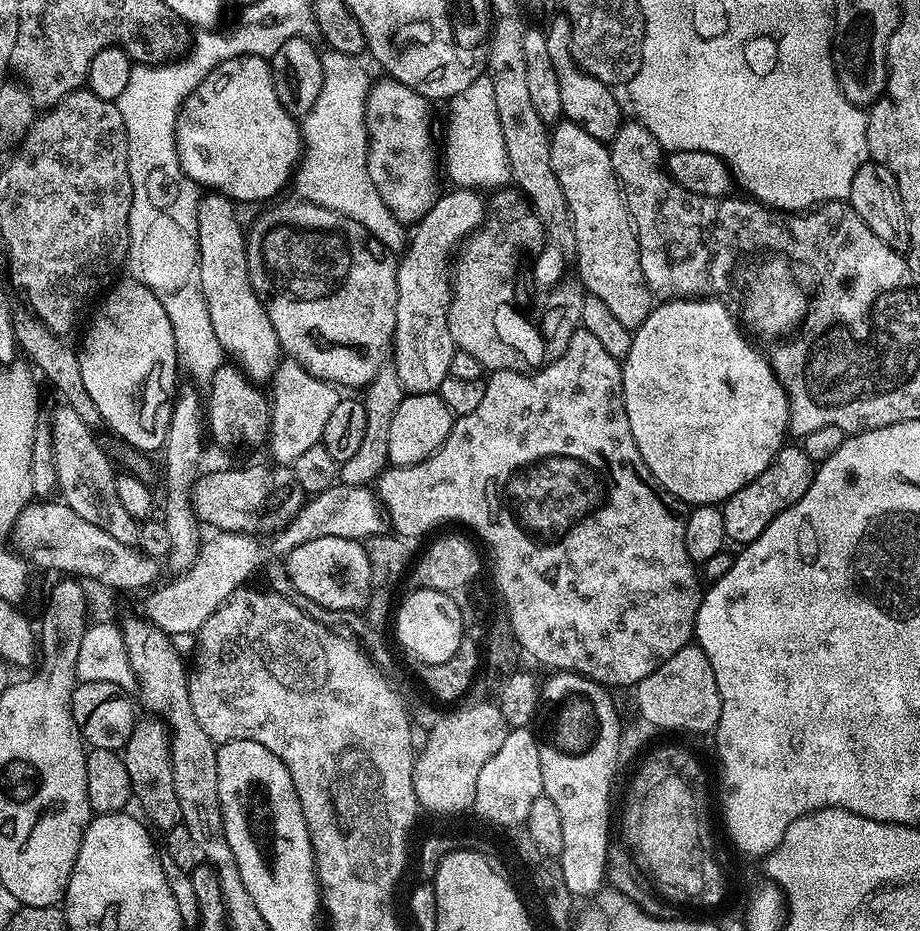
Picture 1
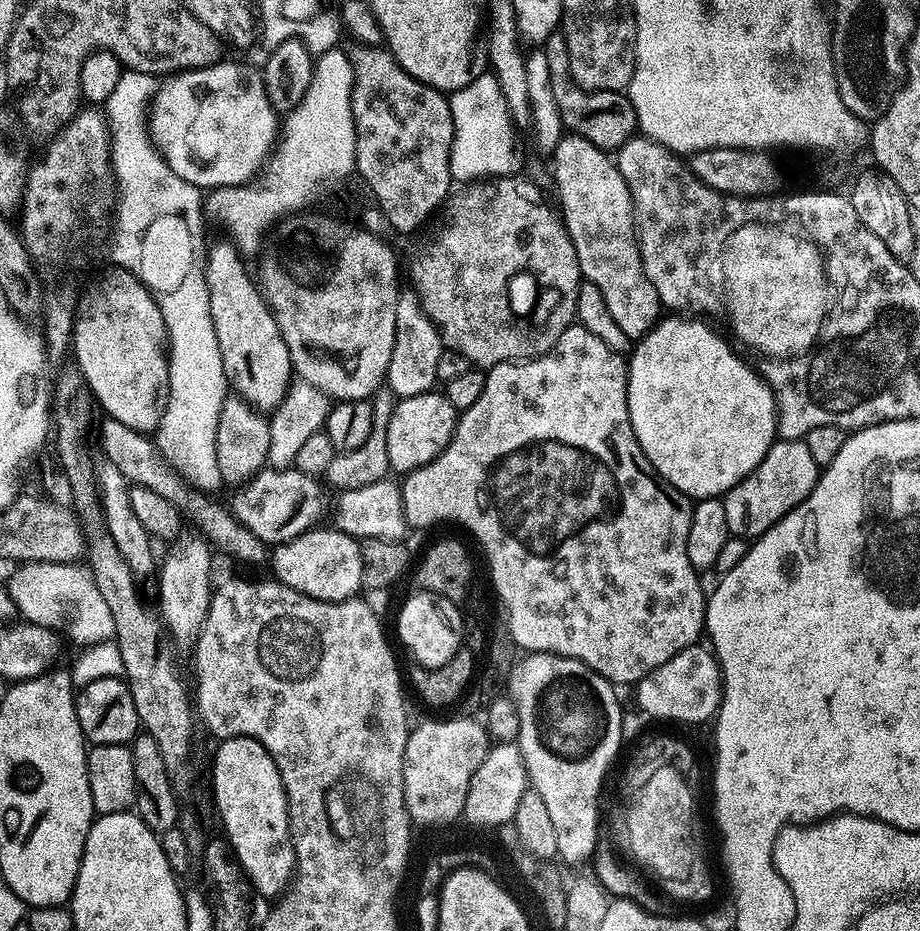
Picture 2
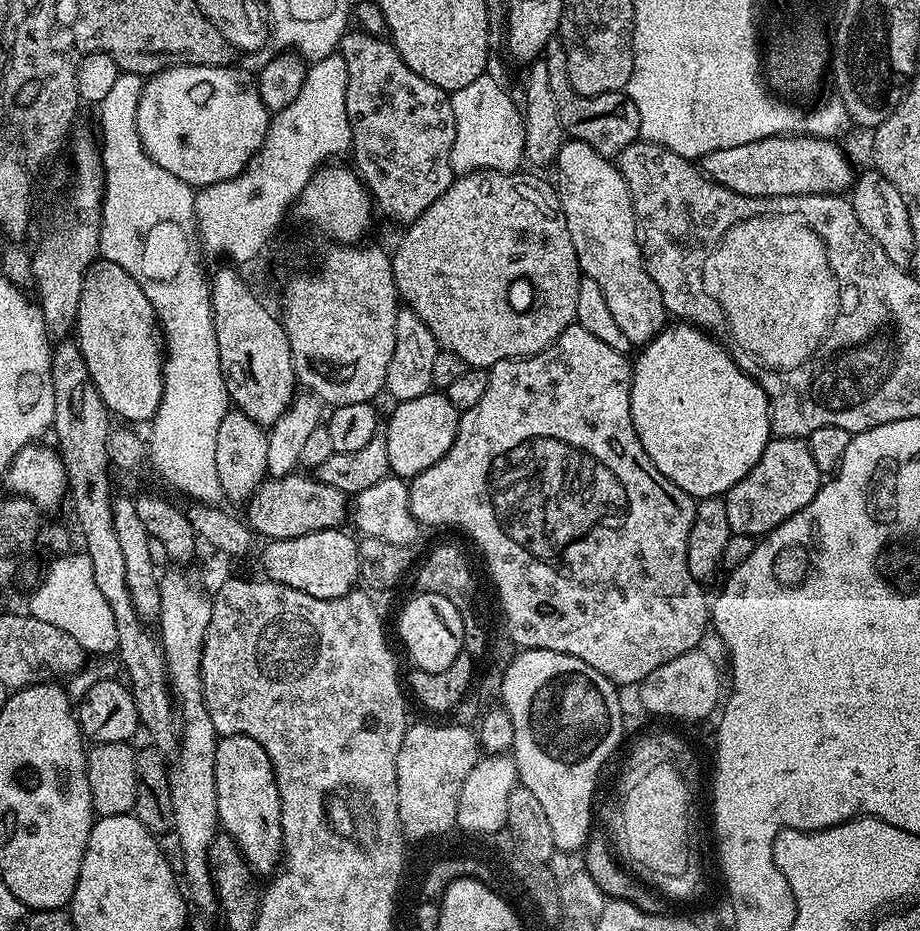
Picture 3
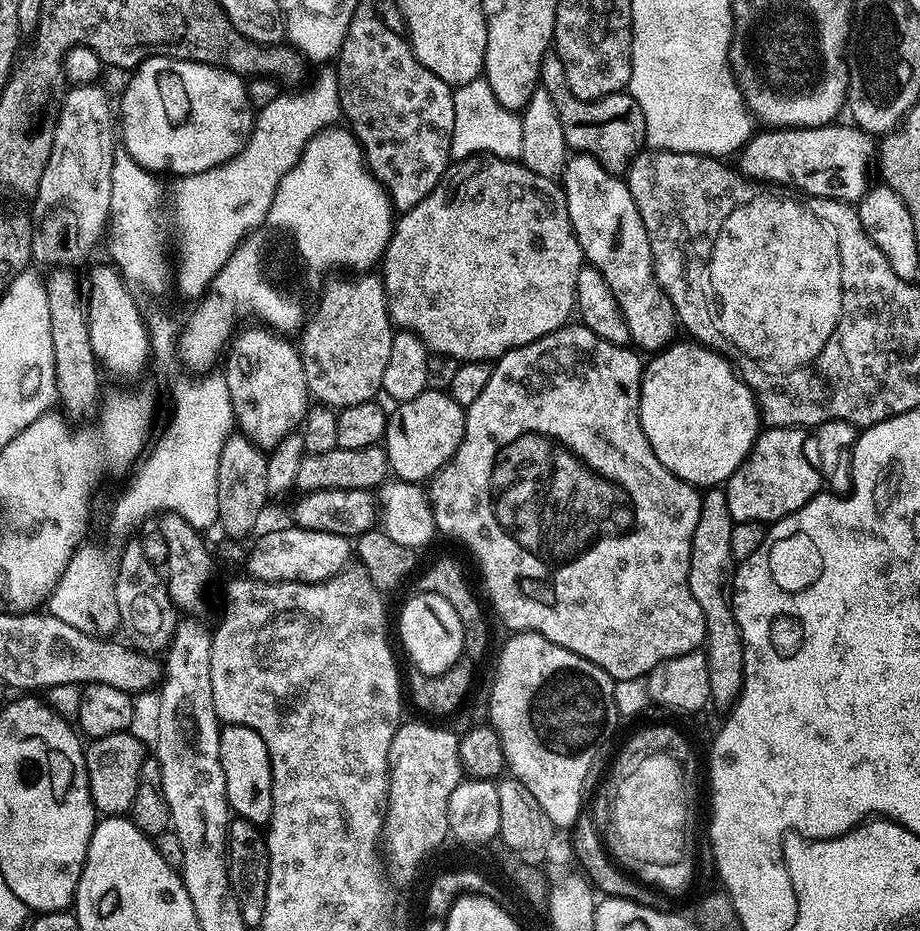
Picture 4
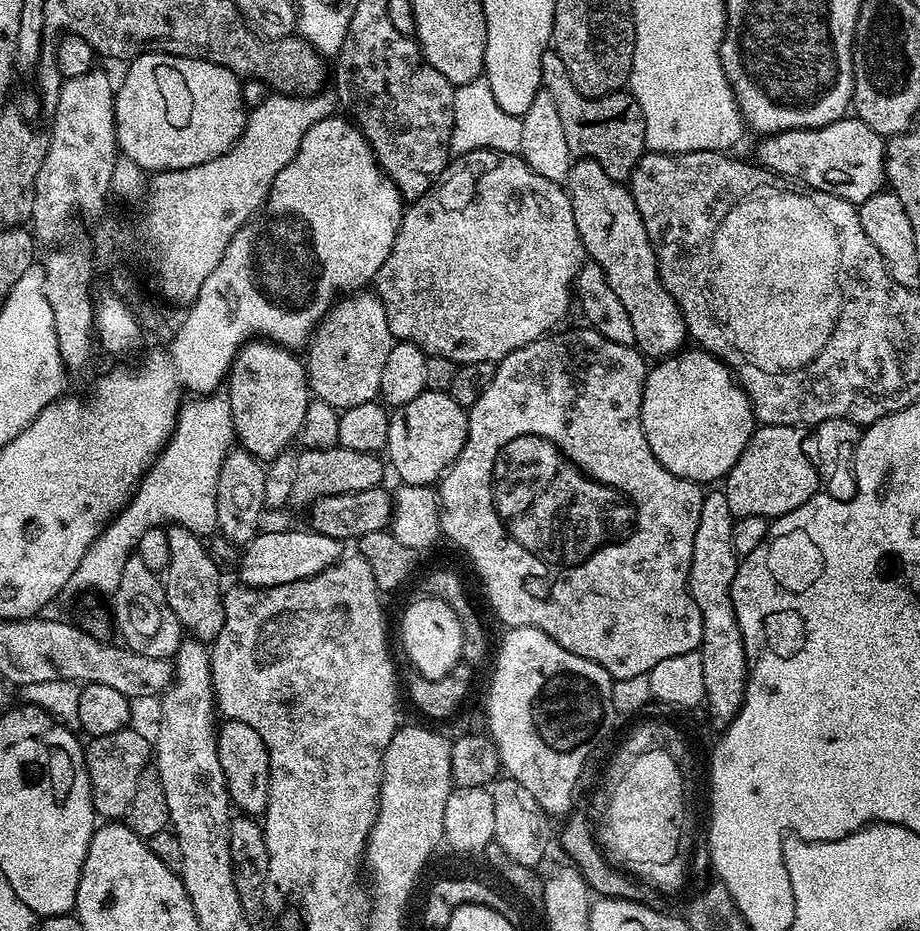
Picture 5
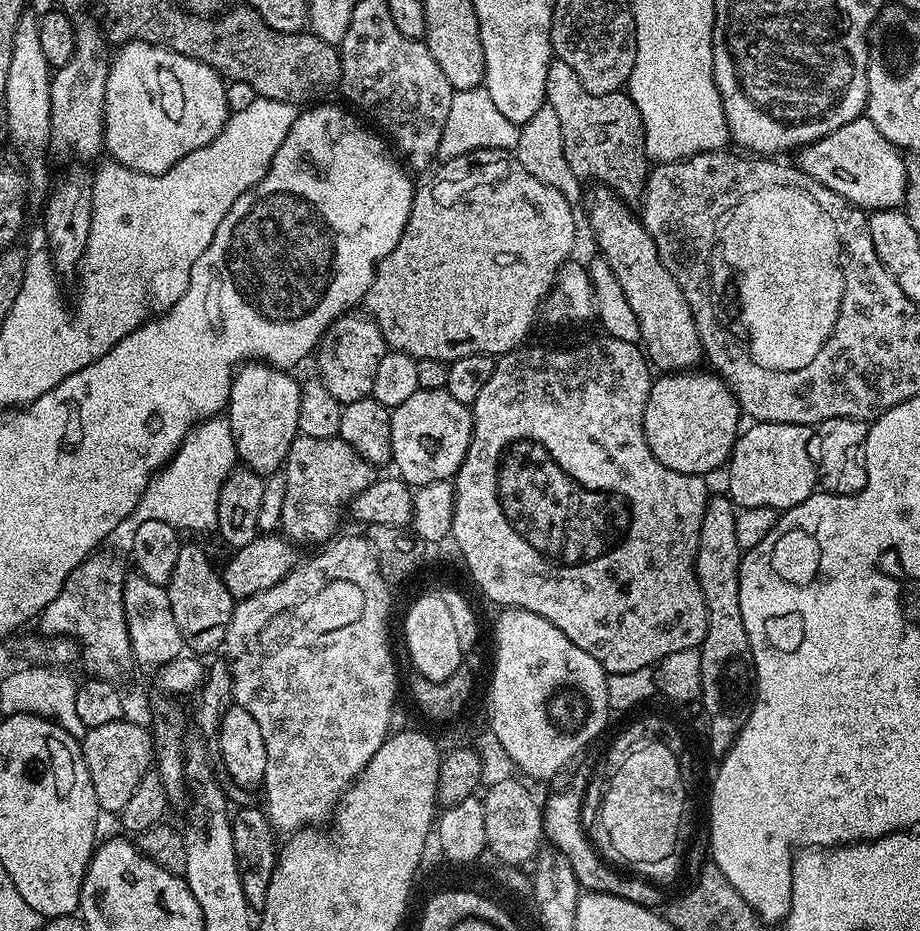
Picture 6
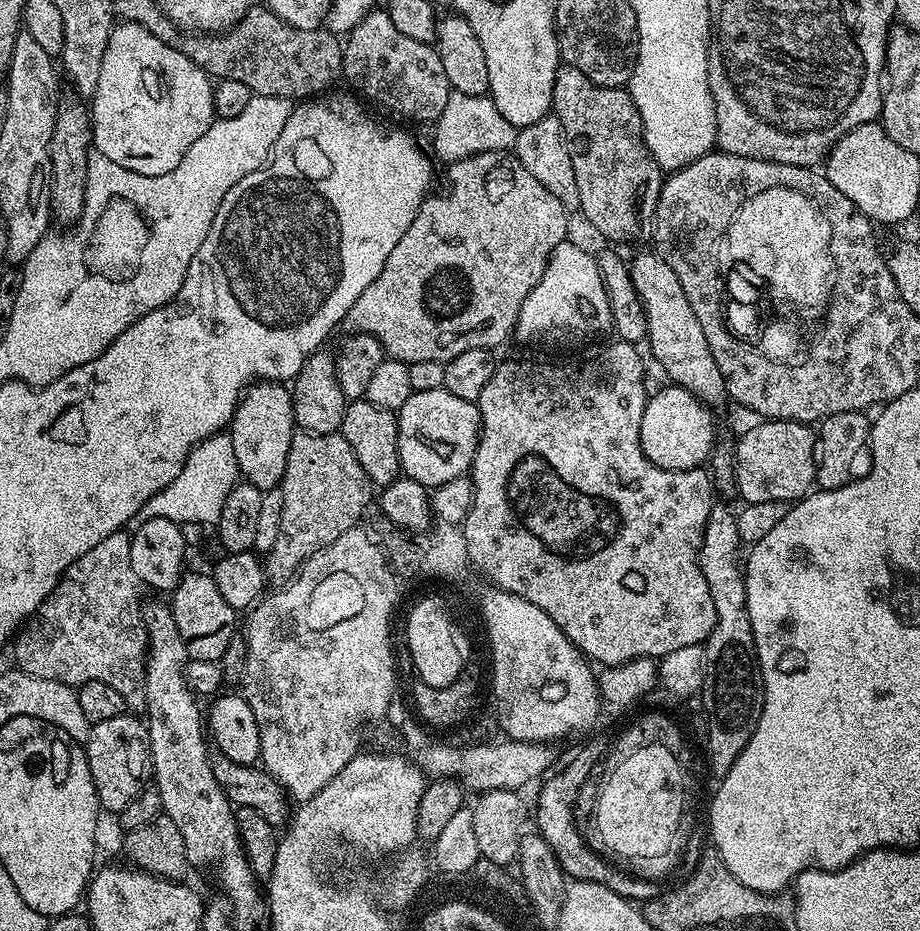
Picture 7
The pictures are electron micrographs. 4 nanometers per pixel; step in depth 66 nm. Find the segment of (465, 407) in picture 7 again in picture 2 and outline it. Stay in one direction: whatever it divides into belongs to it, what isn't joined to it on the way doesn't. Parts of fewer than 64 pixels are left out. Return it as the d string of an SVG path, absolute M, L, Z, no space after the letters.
M440 390L397 399L395 406L394 414L390 414L390 426L386 430L386 454L390 454L388 467L393 473L407 474L426 466L448 449L456 429L458 413Z

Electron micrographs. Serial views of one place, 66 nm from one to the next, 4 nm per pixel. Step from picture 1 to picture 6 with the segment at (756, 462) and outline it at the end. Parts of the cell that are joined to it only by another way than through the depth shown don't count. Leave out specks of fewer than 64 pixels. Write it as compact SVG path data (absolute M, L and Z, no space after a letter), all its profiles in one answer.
M700 371L670 372L653 379L644 411L644 441L662 466L707 477L731 456L742 428L742 413L724 381L711 371Z

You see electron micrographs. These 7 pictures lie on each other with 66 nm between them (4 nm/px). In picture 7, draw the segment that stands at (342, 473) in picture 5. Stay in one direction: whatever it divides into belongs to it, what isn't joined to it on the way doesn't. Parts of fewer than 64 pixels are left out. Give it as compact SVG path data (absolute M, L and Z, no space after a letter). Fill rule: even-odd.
M299 430L292 434L288 455L287 475L292 476L290 506L282 510L280 540L274 542L272 551L263 561L264 574L273 585L288 583L296 575L301 564L326 546L338 542L342 534L361 523L360 515L374 500L374 485L362 470L350 442L339 432L310 434ZM373 491L373 492L372 492Z

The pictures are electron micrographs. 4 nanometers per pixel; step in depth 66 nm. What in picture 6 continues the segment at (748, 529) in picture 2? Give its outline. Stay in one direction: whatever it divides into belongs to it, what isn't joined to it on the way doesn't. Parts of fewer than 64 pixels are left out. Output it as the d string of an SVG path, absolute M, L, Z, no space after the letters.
M752 422L749 425L749 428L747 425L737 435L732 454L726 461L728 499L737 509L766 506L777 510L787 510L806 502L806 498L810 498L818 488L816 461L810 451L810 441L814 436L813 429L807 424L787 424L786 422Z

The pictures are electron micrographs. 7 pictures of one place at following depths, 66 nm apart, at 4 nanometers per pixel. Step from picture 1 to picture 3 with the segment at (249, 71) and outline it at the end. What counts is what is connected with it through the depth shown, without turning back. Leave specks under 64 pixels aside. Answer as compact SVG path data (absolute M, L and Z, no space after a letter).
M177 64L174 68L165 68L155 76L147 77L136 111L138 138L144 153L158 166L162 166L162 170L170 170L174 178L193 186L232 180L247 169L262 146L268 133L270 113L258 94L255 75L236 67Z

